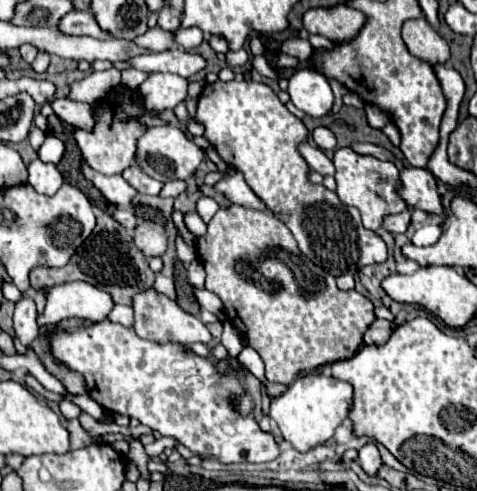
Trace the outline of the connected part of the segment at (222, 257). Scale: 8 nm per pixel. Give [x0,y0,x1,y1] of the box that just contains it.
[197,206,375,384]

